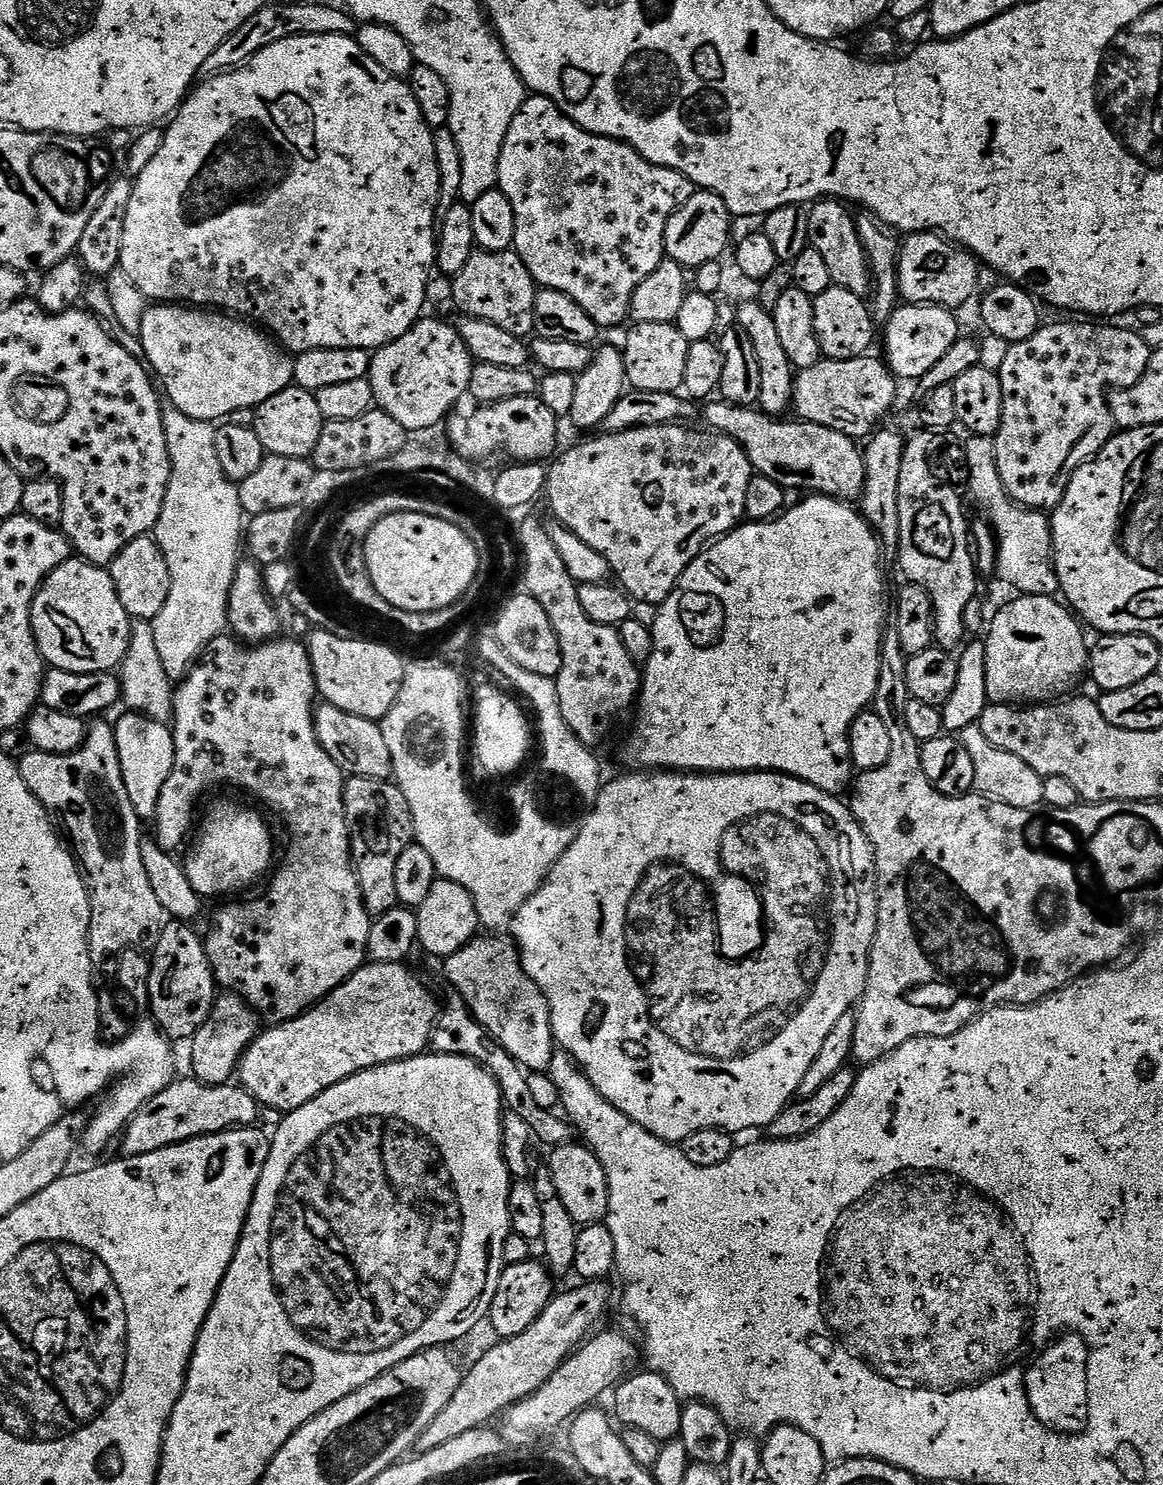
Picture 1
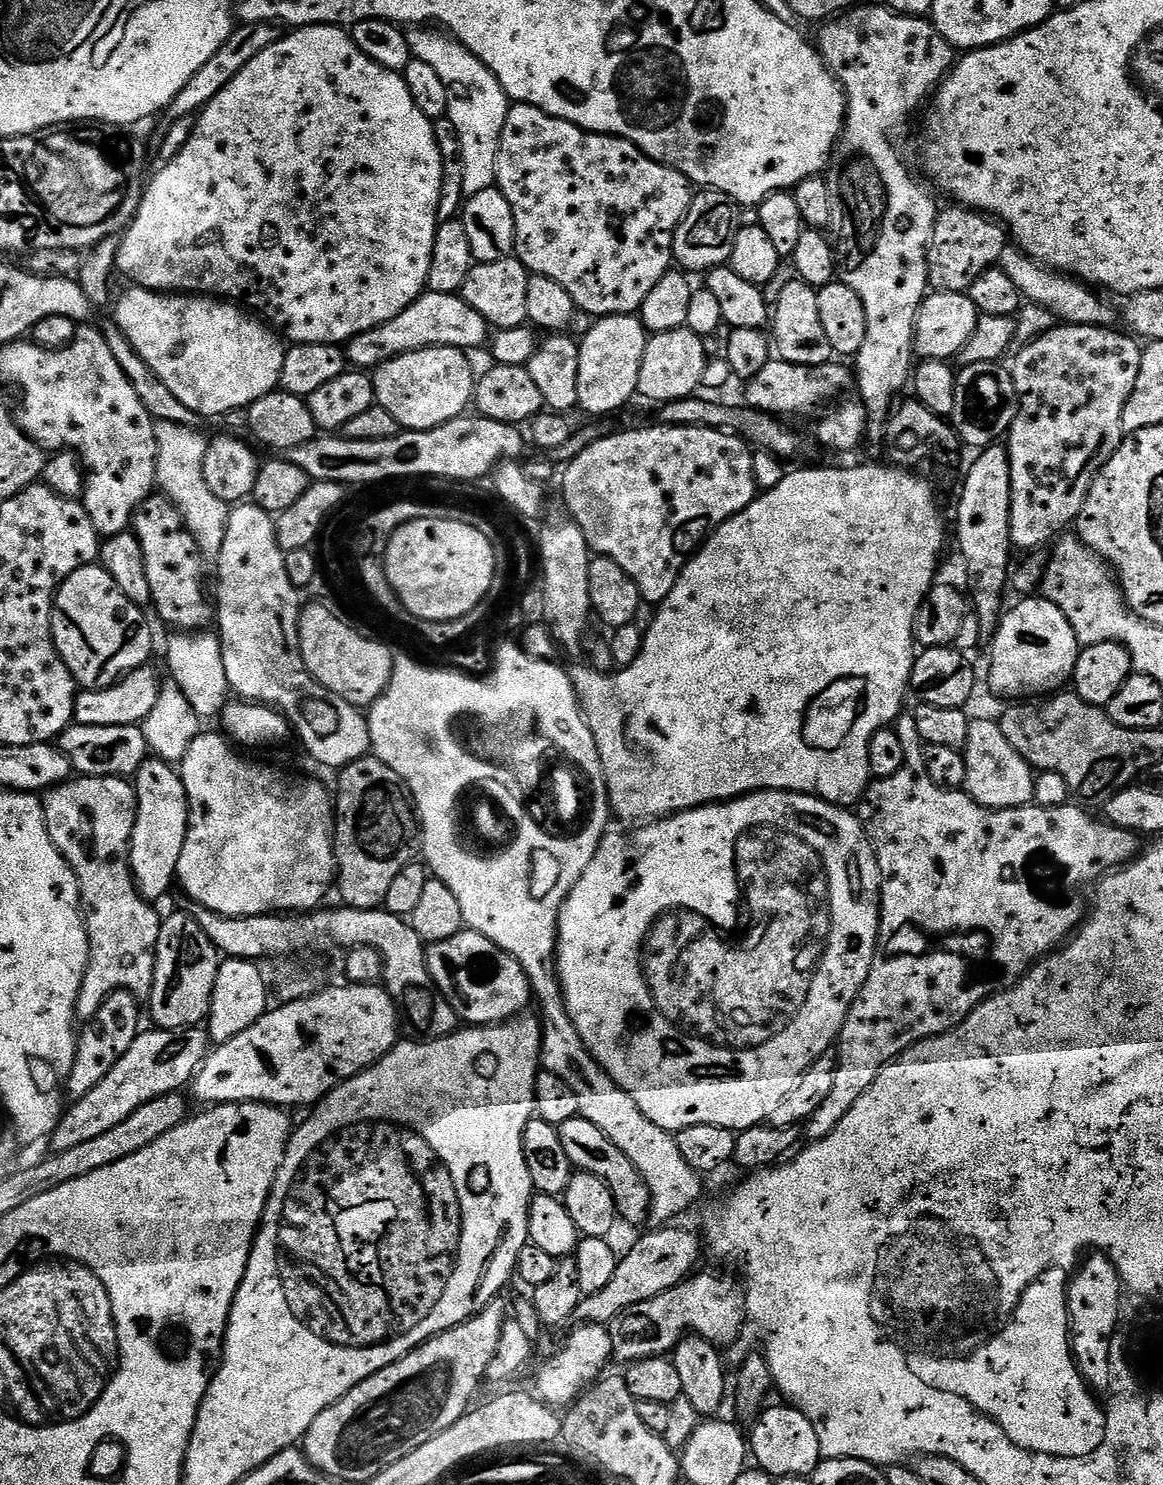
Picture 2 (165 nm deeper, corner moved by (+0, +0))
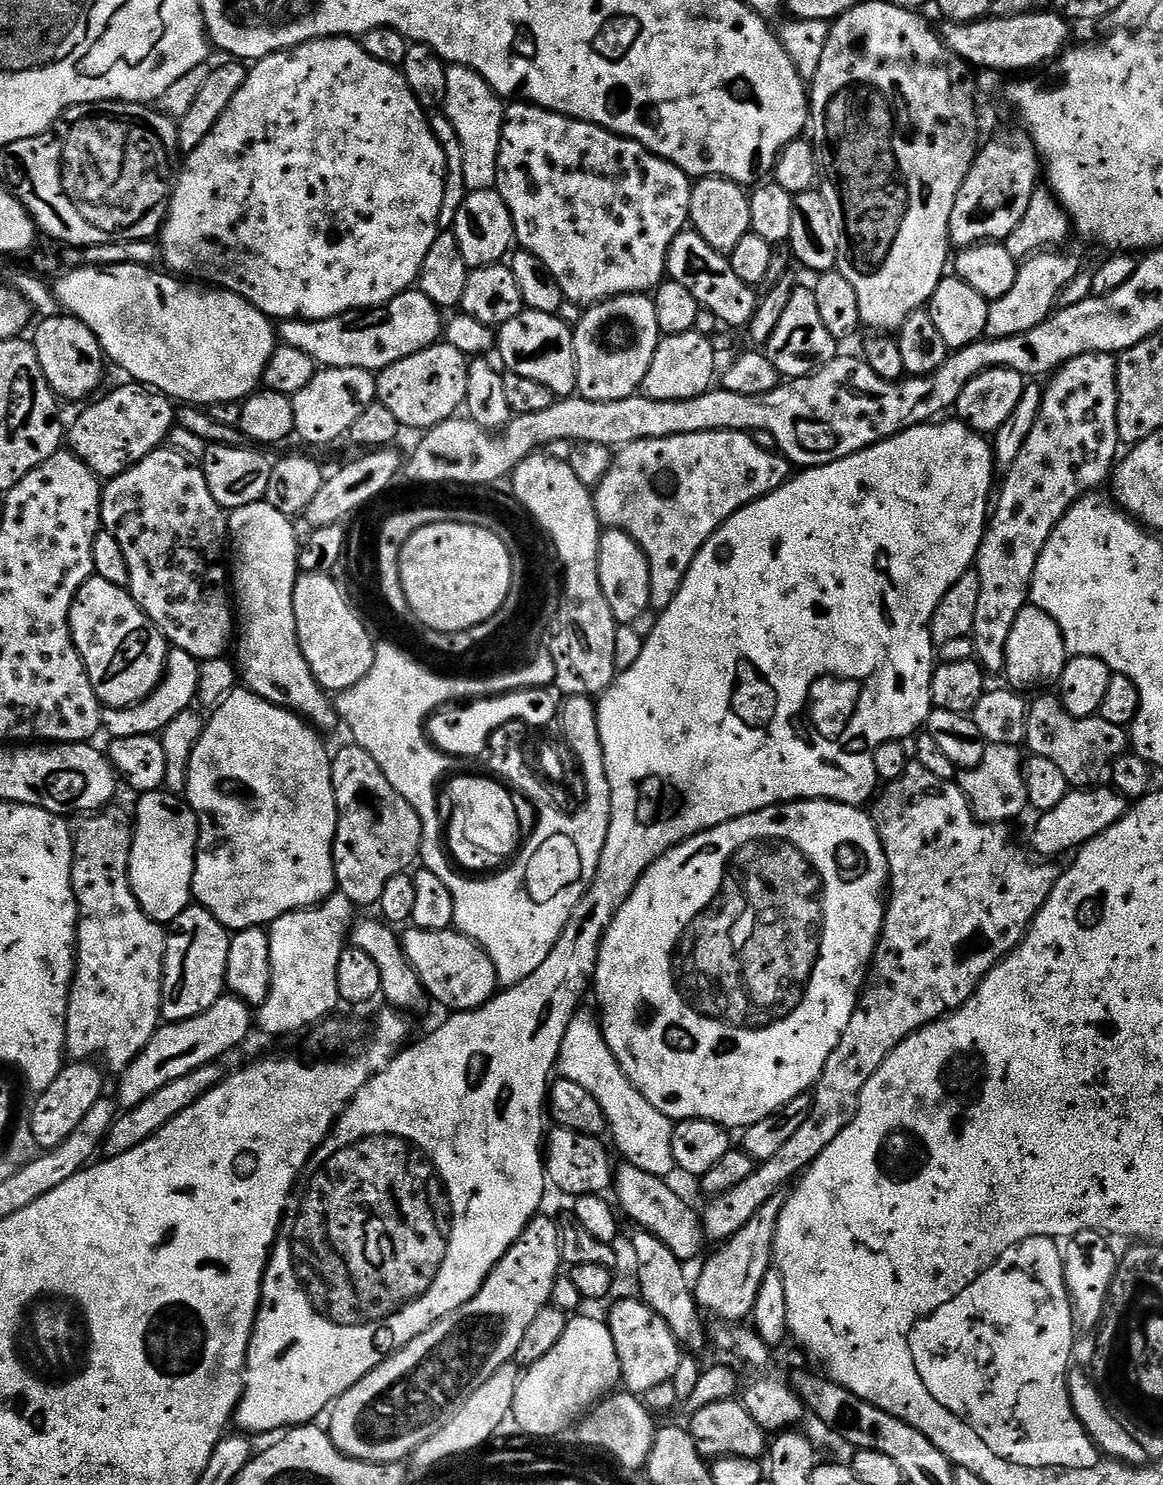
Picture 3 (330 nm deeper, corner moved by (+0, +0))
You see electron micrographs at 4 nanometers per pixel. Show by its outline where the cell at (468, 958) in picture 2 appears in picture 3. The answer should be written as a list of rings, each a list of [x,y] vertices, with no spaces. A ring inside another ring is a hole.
[[[415,926],[408,930],[400,936],[400,944],[431,999],[433,996],[442,1007],[452,1012],[468,1012],[472,1008],[481,1008],[496,995],[496,964],[475,940],[455,930],[431,932]]]

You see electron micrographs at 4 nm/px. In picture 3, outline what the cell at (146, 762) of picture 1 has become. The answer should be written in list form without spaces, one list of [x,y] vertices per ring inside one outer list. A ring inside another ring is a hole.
[[[167,790],[146,792],[139,797],[134,811],[130,886],[152,920],[170,922],[193,903],[192,883],[196,865],[196,843],[200,827],[196,815],[179,795]]]

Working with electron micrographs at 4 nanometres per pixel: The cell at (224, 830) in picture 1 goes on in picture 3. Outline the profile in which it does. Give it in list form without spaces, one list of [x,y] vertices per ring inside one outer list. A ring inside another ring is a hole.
[[[237,686],[216,705],[211,715],[207,717],[202,738],[198,738],[198,746],[194,746],[194,754],[188,763],[188,786],[186,789],[186,803],[196,815],[196,821],[200,827],[200,837],[196,843],[192,895],[199,907],[214,914],[214,918],[218,918],[221,926],[233,933],[244,931],[247,928],[271,926],[275,920],[282,918],[282,914],[290,914],[303,908],[315,908],[317,904],[321,904],[337,891],[332,847],[336,841],[338,810],[336,809],[336,795],[332,781],[332,756],[330,748],[328,752],[328,748],[320,736],[323,735],[307,723],[304,717],[296,715],[289,708],[266,702],[266,698],[254,694],[246,687]],[[239,808],[245,808],[252,820],[232,820],[232,812],[238,811]]]

